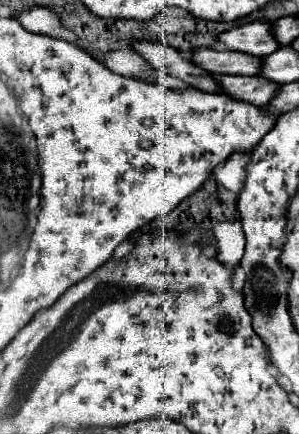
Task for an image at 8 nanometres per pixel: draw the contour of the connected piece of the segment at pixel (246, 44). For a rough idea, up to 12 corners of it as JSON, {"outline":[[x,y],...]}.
{"outline":[[254,20],[218,36],[230,50],[268,56],[280,48],[272,22]]}

